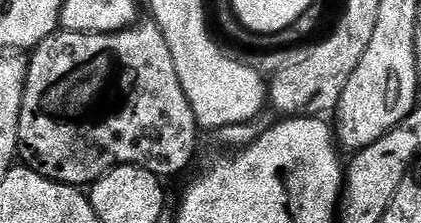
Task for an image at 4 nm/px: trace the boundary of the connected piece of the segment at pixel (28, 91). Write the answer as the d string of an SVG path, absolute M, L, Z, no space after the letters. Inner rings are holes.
M142 18L132 27L126 27L123 31L112 31L106 35L84 35L78 31L58 29L52 35L47 36L39 46L32 48L31 54L28 56L25 92L21 98L21 112L17 126L19 159L32 171L38 171L39 174L51 181L85 189L102 179L112 167L126 167L127 165L147 169L158 177L177 175L193 161L193 154L197 151L197 131L199 132L199 124L179 85L179 77L175 73L175 61L171 61L171 49L167 49L167 41L163 41L163 33L157 28L152 18Z

